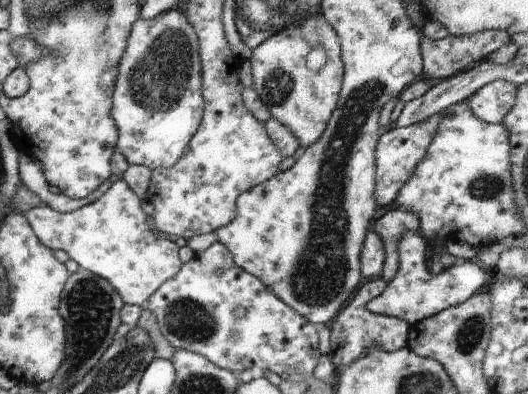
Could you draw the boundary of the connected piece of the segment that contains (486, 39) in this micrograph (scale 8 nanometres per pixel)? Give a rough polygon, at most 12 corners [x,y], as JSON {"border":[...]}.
{"border":[[488,30],[471,36],[420,40],[432,83],[488,59],[510,35]]}

